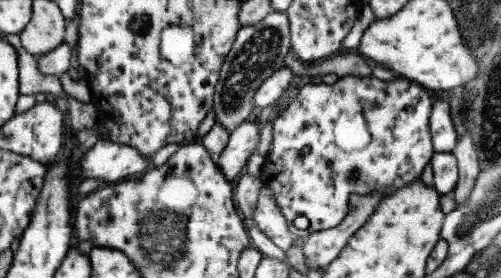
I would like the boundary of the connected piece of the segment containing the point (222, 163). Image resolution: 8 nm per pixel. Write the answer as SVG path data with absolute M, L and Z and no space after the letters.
M248 119L231 132L228 145L215 156L220 171L227 180L237 179L252 153L256 152L259 143L260 125L256 120Z

